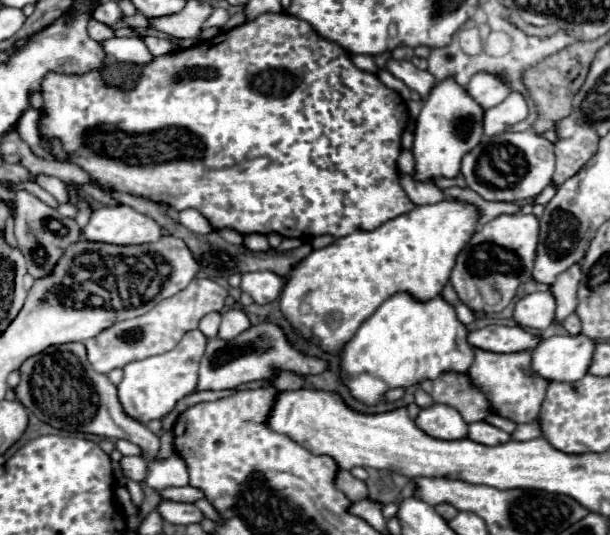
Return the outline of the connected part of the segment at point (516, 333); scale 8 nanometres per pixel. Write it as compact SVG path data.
M485 326L467 336L469 344L489 352L527 352L541 344L541 338L523 330L521 326Z

